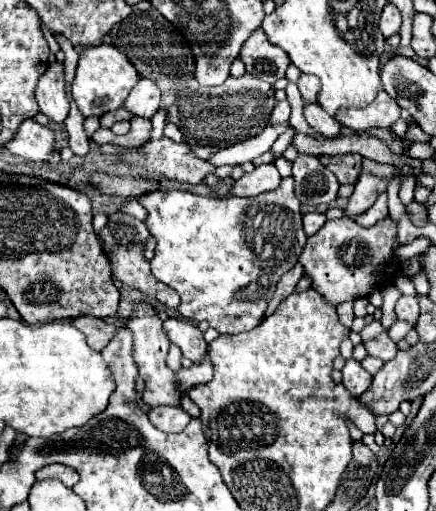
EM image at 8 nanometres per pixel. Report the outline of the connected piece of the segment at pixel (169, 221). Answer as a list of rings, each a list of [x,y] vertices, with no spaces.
[[[286,177],[278,189],[250,199],[212,199],[190,191],[166,189],[146,193],[138,201],[148,211],[146,225],[150,235],[156,237],[156,255],[150,261],[152,275],[180,295],[178,313],[192,323],[208,321],[218,333],[244,333],[258,327],[270,299],[274,297],[276,283],[292,269],[306,243],[300,201],[294,195],[294,177]]]

